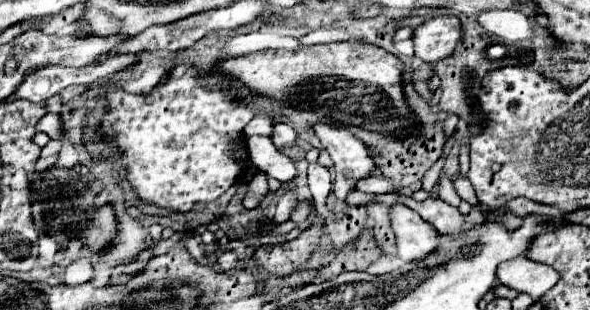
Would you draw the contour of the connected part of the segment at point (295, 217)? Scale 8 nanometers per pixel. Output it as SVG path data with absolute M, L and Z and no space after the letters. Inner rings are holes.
M304 201L304 203L300 203L300 205L292 211L290 221L296 223L296 227L302 227L302 225L306 223L306 217L308 217L312 211L314 211L314 205L310 205L308 201Z

